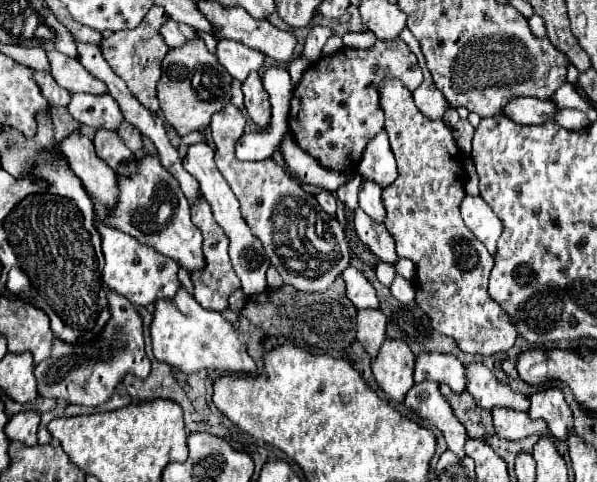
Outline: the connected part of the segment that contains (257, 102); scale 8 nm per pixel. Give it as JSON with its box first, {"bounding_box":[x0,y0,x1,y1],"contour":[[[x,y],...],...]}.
{"bounding_box":[243,72,271,128],"contour":[[[257,72],[249,74],[249,78],[243,82],[243,94],[245,94],[245,110],[249,118],[261,128],[269,128],[269,116],[271,116],[271,102],[269,94],[265,92],[261,78]]]}

